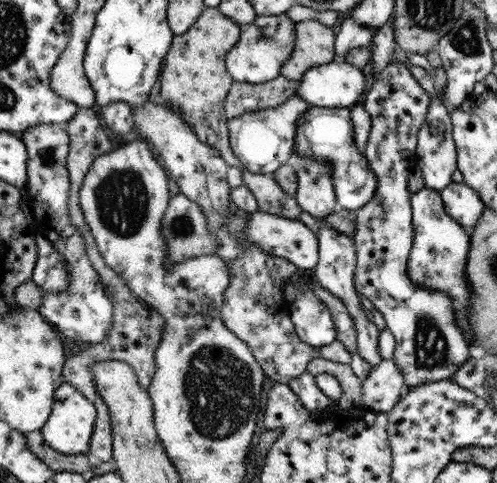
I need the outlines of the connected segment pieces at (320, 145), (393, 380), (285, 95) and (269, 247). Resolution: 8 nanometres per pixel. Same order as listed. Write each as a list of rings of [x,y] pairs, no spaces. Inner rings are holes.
[[[309,107],[298,120],[295,152],[300,157],[328,159],[332,167],[332,183],[334,183],[338,208],[356,211],[374,198],[374,190],[378,190],[378,179],[374,171],[369,169],[365,155],[358,151],[350,114],[351,107]]]
[[[394,358],[380,361],[372,367],[370,375],[362,380],[364,408],[374,413],[388,414],[404,396],[406,388],[406,380]]]
[[[281,74],[274,80],[257,85],[233,81],[224,101],[226,118],[229,120],[252,111],[274,109],[296,95],[298,83]]]
[[[260,210],[246,214],[246,218],[247,225],[244,233],[248,235],[250,241],[256,243],[266,253],[285,258],[298,266],[305,274],[310,274],[318,264],[318,239],[316,234],[306,224],[302,223],[300,219],[282,218]]]

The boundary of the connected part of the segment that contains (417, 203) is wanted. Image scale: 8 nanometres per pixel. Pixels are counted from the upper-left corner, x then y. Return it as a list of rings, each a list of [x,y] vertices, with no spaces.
[[[424,187],[411,194],[412,222],[414,238],[410,257],[408,257],[408,274],[414,284],[420,288],[430,288],[450,294],[454,316],[458,318],[458,328],[462,330],[468,345],[476,340],[470,327],[470,310],[472,310],[472,291],[466,275],[466,262],[470,250],[470,231],[450,218],[441,200],[440,191]]]

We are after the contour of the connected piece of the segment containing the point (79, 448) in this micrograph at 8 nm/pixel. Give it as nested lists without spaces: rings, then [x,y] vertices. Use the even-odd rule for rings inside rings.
[[[62,380],[62,384],[55,390],[52,413],[39,432],[46,444],[54,450],[66,454],[65,456],[69,456],[68,454],[79,456],[78,454],[89,452],[96,417],[95,405],[89,402],[89,399],[86,399],[70,382]]]

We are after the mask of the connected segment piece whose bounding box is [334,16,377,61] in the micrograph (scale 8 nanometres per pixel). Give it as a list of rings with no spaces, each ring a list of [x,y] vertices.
[[[352,16],[345,19],[340,25],[338,34],[335,36],[334,48],[336,59],[342,59],[343,61],[343,56],[345,56],[345,53],[348,50],[360,46],[368,48],[372,58],[370,40],[374,38],[374,34],[376,34],[376,32],[377,29],[370,29],[368,27],[364,27],[364,25],[360,25],[360,23],[354,21],[354,17]]]

